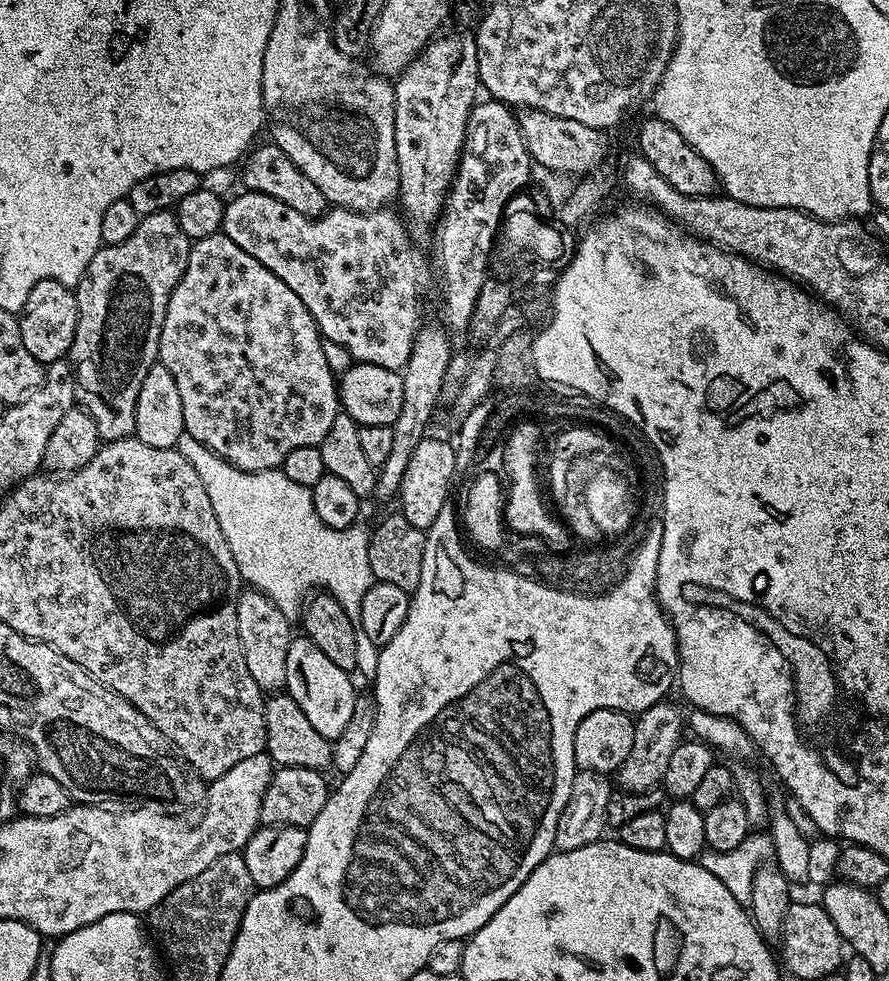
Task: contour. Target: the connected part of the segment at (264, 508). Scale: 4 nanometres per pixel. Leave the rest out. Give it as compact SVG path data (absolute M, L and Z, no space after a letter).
M187 434L181 436L178 447L180 453L194 466L194 470L198 470L198 478L202 478L206 494L210 494L214 518L218 518L218 526L222 526L222 534L226 534L226 542L234 554L241 581L249 589L266 594L266 598L270 598L270 602L274 602L274 606L278 606L278 610L282 610L290 622L301 619L302 609L313 590L327 590L348 616L359 617L362 598L366 598L366 590L370 590L374 582L370 570L370 532L367 527L353 526L334 530L334 526L326 526L326 522L318 518L318 510L314 510L312 489L298 486L298 482L290 482L283 470L271 468L265 472L247 472L223 460L214 454L214 450L202 446L202 442Z

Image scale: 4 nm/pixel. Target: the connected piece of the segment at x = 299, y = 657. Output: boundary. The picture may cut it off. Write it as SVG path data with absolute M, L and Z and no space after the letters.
M300 634L292 639L286 650L286 682L284 688L287 695L302 706L302 714L306 714L310 726L318 730L327 740L336 740L338 734L350 722L350 713L354 710L354 702L358 695L358 689L352 685L353 677L349 673L338 670L314 642L310 642L307 636Z

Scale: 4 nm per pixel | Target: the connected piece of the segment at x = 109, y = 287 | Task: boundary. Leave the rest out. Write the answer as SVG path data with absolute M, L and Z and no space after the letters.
M175 211L150 214L141 219L138 230L134 230L126 242L118 242L118 246L105 244L99 248L84 271L84 277L75 285L80 313L78 326L74 330L70 363L76 371L79 399L94 418L101 441L127 440L135 433L138 390L142 390L142 378L146 378L146 370L158 363L166 306L182 274L186 274L192 246L193 241L188 240L186 234L182 234L182 226L178 226Z

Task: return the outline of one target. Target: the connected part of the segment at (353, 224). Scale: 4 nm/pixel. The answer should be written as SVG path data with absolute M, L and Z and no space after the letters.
M247 190L241 191L241 193L241 196L236 196L233 200L229 199L225 203L223 235L229 236L235 244L242 246L242 250L246 250L246 254L250 254L250 258L258 258L258 262L262 262L262 266L266 266L266 270L270 270L270 274L282 278L282 282L286 282L286 286L290 286L290 290L294 290L294 294L298 294L298 298L302 298L302 306L306 306L306 310L310 310L317 328L320 329L320 335L325 341L336 343L338 347L347 349L347 355L353 361L361 364L373 364L393 370L404 369L408 365L408 359L416 341L416 333L422 327L422 321L420 321L420 279L424 276L424 260L420 257L419 250L412 245L411 238L413 239L413 237L410 235L401 213L399 211L391 212L393 209L388 206L377 208L374 212L345 211L343 213L344 228L323 228L320 222L317 222L313 217L302 214L298 210L290 210L290 206L286 206L286 202L282 202L270 194Z

